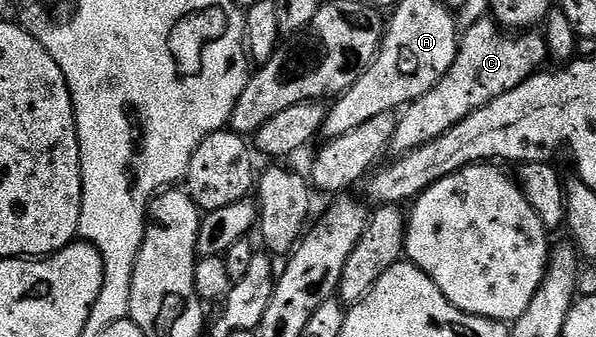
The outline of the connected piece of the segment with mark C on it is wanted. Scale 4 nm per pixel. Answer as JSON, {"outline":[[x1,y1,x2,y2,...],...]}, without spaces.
{"outline":[[489,17,471,24,466,31,464,28,457,45,455,65,451,65,451,69,447,69,447,73,439,81,439,85,435,85,435,89,431,89,431,93,419,97,400,112,397,128,393,134,392,150,397,150,397,153,414,151,416,147,427,145,427,141,435,141,435,137,447,133,447,129,451,129,459,121,463,121,463,117,467,117,472,111,477,111,483,105,495,101,495,97,499,97,504,91,515,89,520,83,537,74,539,69,546,66,548,59,549,48,545,46,544,34,510,33]]}

